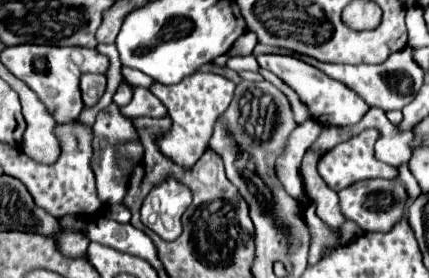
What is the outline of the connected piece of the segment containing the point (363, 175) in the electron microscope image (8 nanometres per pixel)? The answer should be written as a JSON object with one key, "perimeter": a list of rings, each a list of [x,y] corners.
{"perimeter":[[[369,128],[363,130],[359,136],[351,138],[349,142],[337,144],[335,148],[331,148],[329,152],[325,152],[317,164],[319,176],[327,182],[327,185],[336,192],[359,182],[359,180],[367,180],[367,178],[385,178],[385,180],[395,180],[399,176],[399,168],[385,164],[385,162],[377,162],[373,158],[373,144],[379,138],[379,130]]]}

